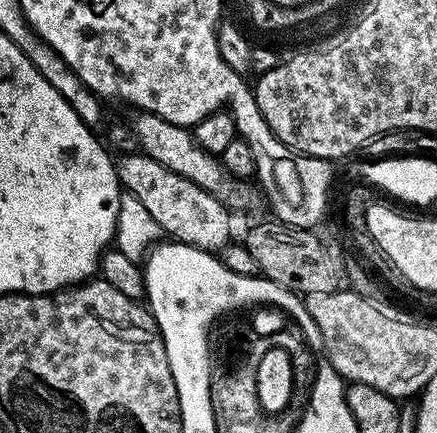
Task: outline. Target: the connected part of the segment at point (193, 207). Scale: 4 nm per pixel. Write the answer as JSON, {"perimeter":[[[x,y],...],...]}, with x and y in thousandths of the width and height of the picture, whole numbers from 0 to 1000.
{"perimeter":[[[320,351],[279,356],[268,372],[265,395],[279,434],[309,450],[348,494],[366,531],[403,559],[442,566],[465,580],[499,582],[531,550],[526,485],[474,439],[444,427],[442,418],[378,390],[366,374],[350,372]]]}

